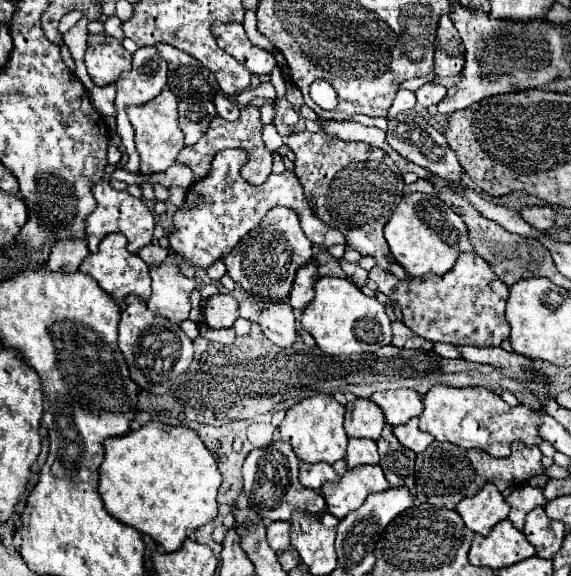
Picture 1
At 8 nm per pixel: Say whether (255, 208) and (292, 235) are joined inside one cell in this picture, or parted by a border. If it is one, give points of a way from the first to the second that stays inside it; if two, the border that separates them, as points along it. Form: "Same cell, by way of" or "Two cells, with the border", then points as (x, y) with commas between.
Two cells, with the border (251, 229), (258, 227), (259, 223), (262, 223), (263, 217), (265, 217), (265, 215), (273, 207), (287, 207)

